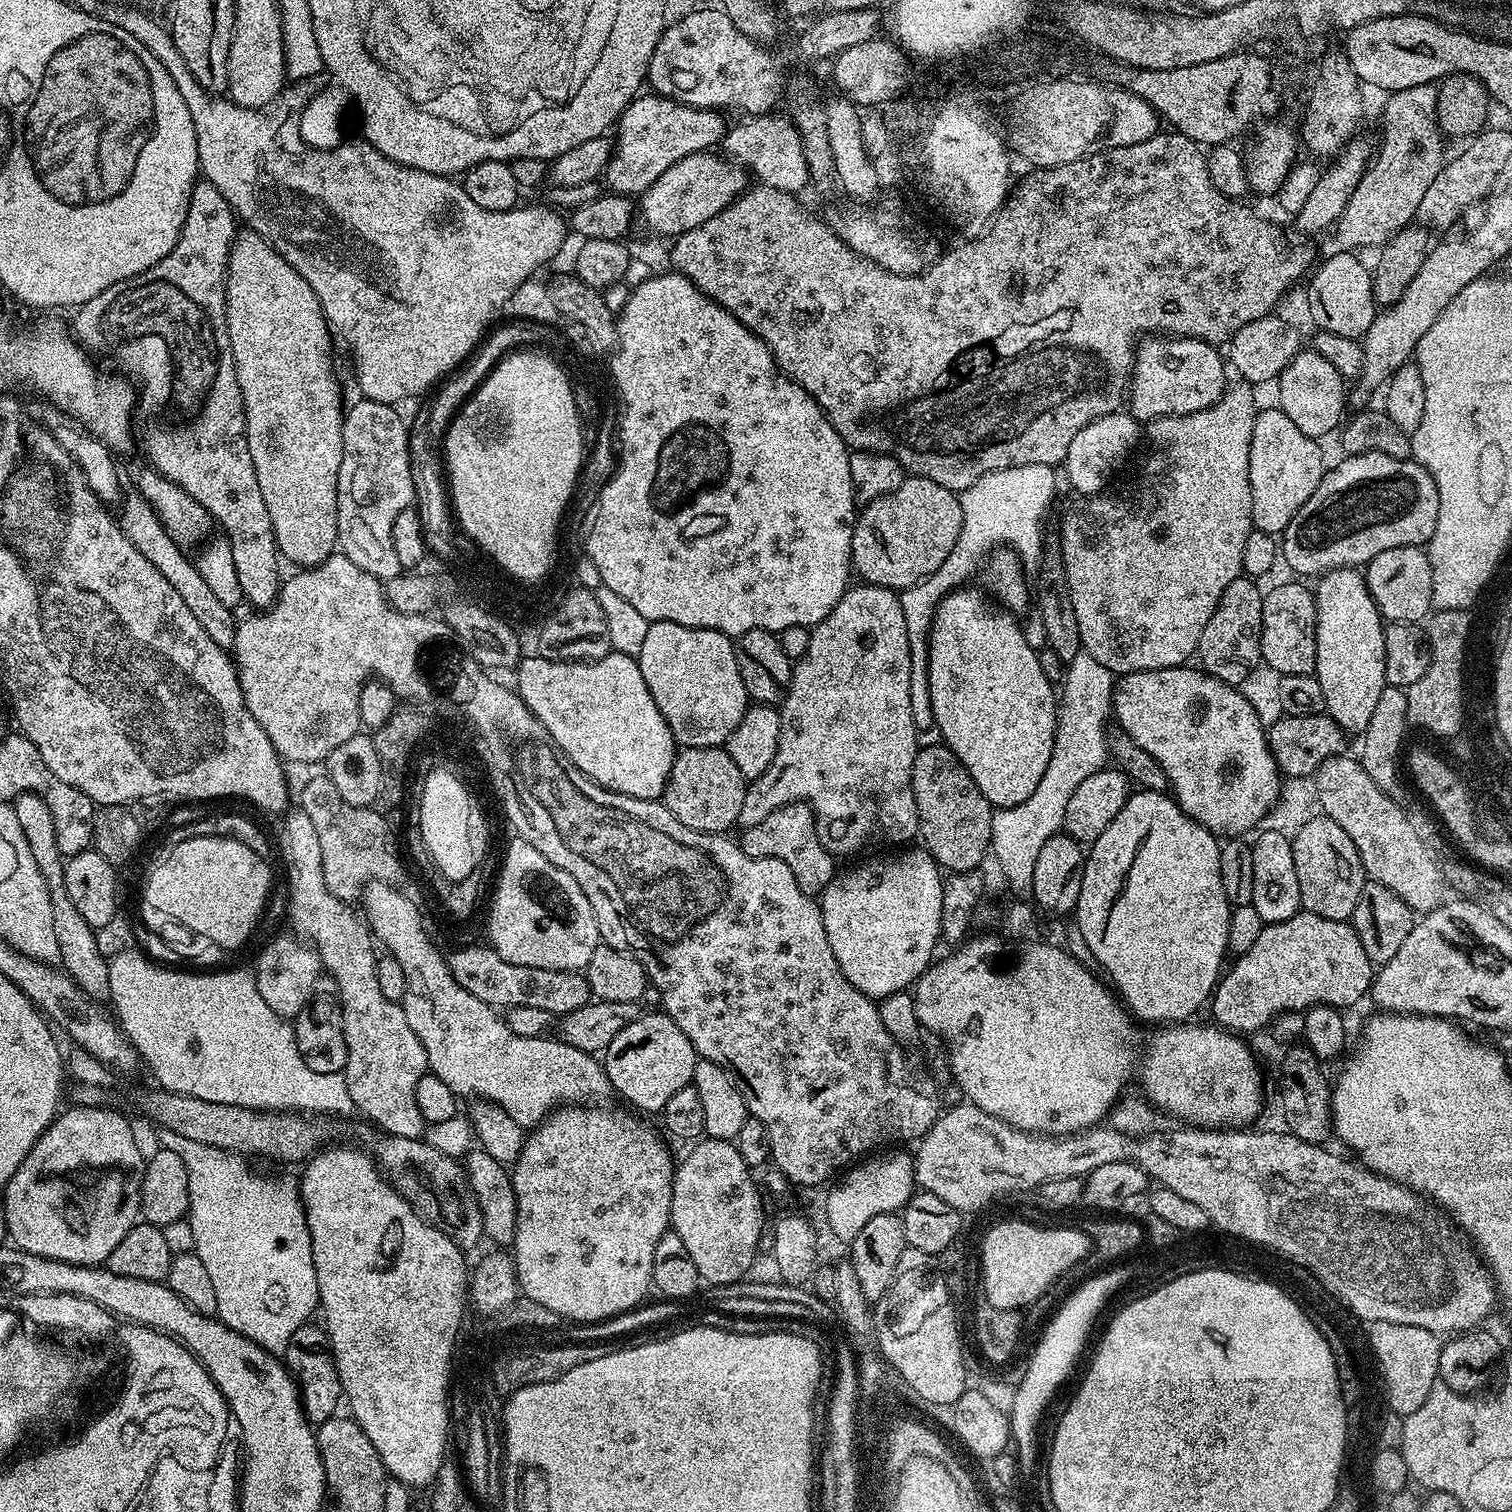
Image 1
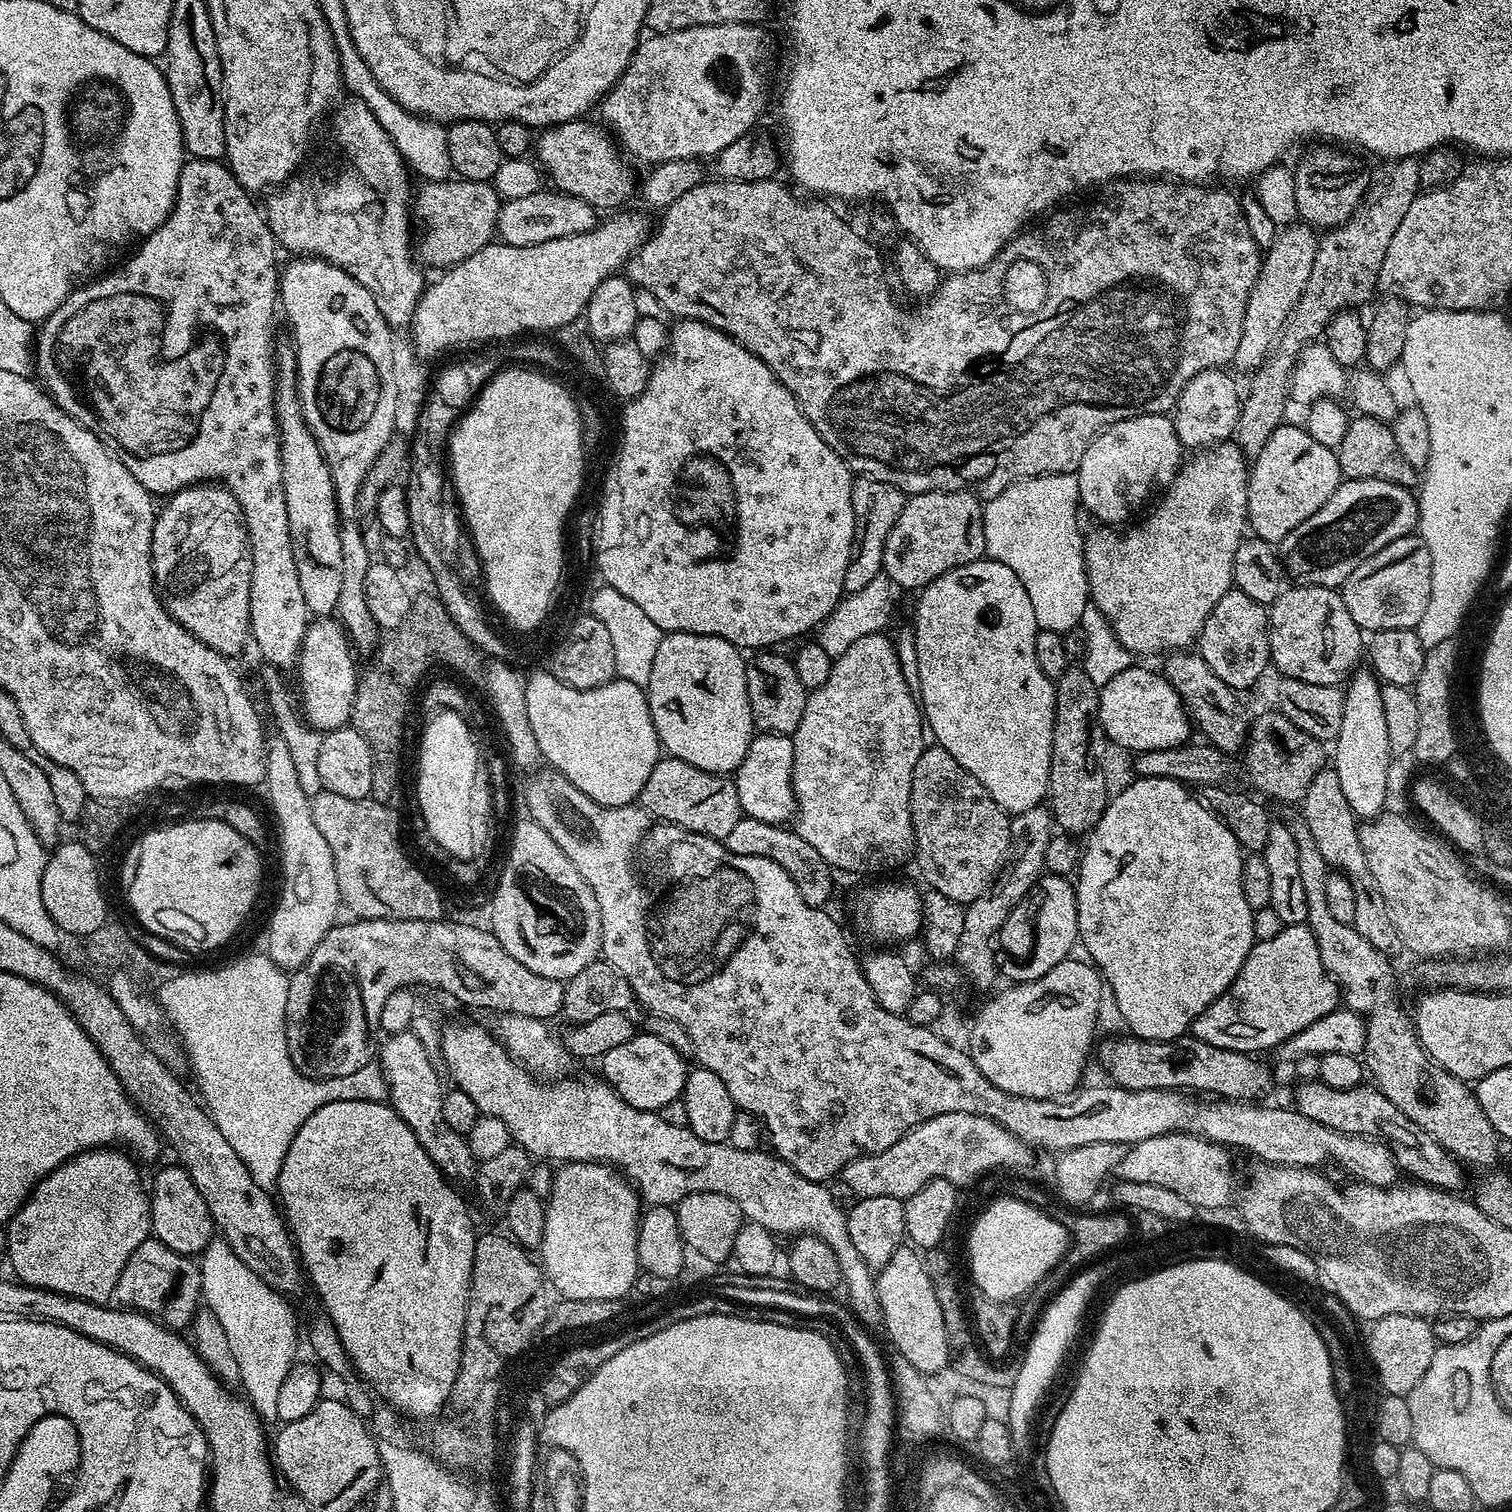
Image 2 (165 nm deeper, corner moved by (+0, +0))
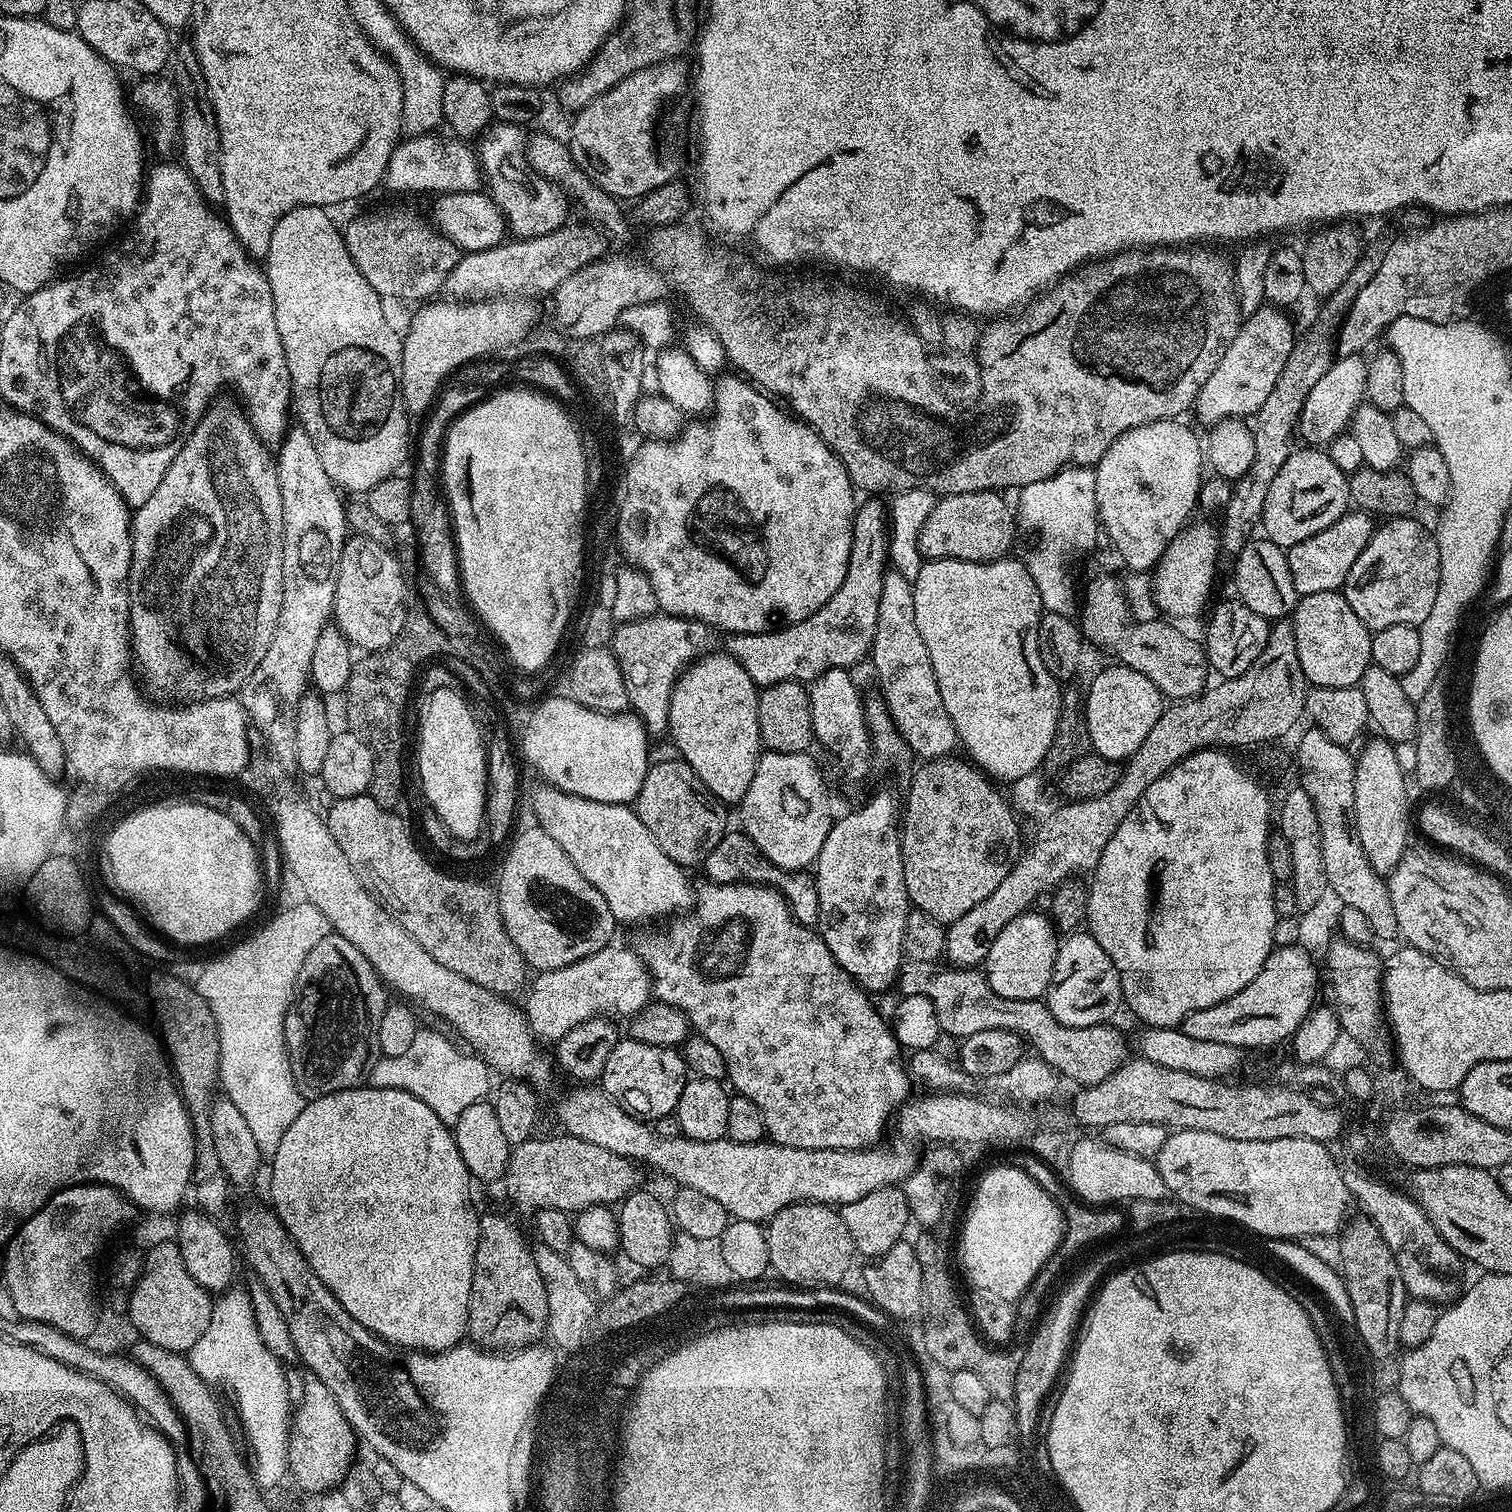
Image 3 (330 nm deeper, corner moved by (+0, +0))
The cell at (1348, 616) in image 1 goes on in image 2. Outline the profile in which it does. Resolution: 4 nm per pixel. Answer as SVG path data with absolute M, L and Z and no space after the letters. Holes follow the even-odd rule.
M1357 671L1343 689L1342 730L1334 741L1338 786L1346 794L1346 802L1361 821L1385 811L1388 800L1388 767L1394 763L1390 738L1386 735L1386 713L1382 710L1382 684L1371 671Z

